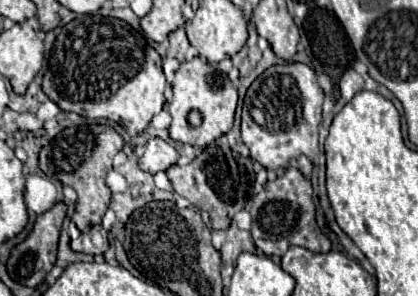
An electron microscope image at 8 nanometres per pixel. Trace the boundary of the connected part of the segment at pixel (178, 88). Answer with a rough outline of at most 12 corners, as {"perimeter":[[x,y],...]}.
{"perimeter":[[184,61],[168,107],[174,141],[206,147],[232,129],[238,91]]}

